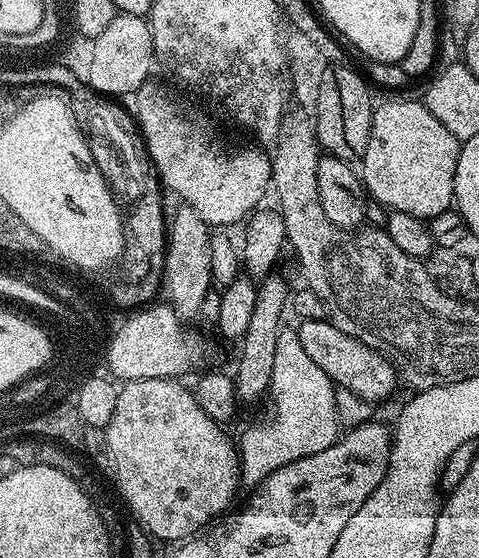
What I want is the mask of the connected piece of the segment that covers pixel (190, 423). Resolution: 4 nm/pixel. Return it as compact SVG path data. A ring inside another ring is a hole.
M176 378L131 379L118 390L115 413L112 414L110 423L104 427L104 450L107 452L107 459L115 471L118 485L124 488L124 494L128 496L129 502L133 503L135 517L146 532L150 531L157 539L185 541L190 537L196 536L202 529L208 528L214 520L224 516L230 510L229 502L236 497L237 487L239 488L239 484L241 483L241 461L234 440L232 443L225 436L225 430L226 428L222 424L216 423L214 419L207 417L207 413L203 413L203 409L199 409L199 401L196 394L190 388L188 391L181 384L181 381L178 381Z

